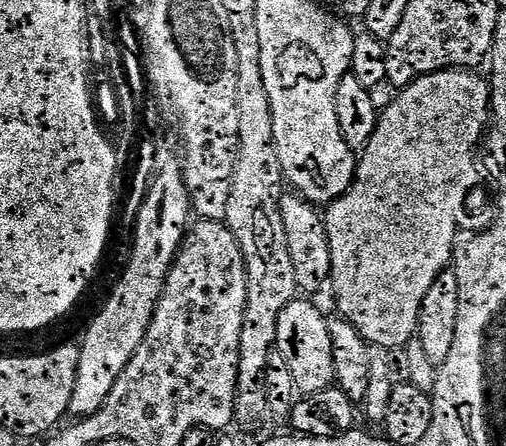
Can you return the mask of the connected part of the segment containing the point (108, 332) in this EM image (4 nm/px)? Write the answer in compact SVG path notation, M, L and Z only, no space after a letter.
M169 173L165 181L176 185L165 193L161 221L135 221L137 238L133 241L133 254L129 257L129 266L121 277L121 282L113 289L109 302L101 309L101 314L89 325L85 333L85 342L80 342L81 358L77 368L77 382L73 388L72 412L78 418L86 418L106 407L106 401L115 392L120 373L136 358L144 346L149 324L157 311L157 304L165 291L165 280L169 270L187 236L189 205L191 196L185 187L186 174L177 177Z

